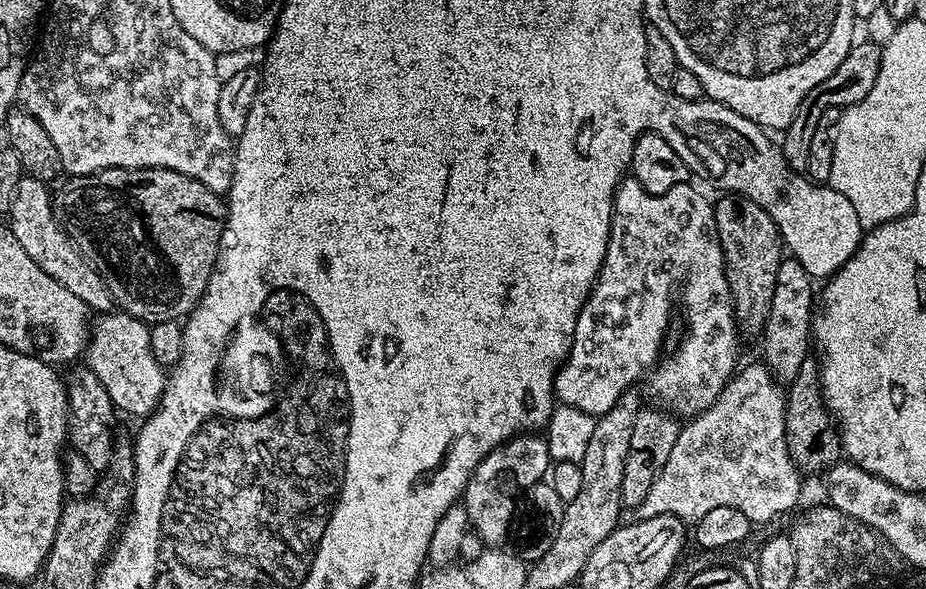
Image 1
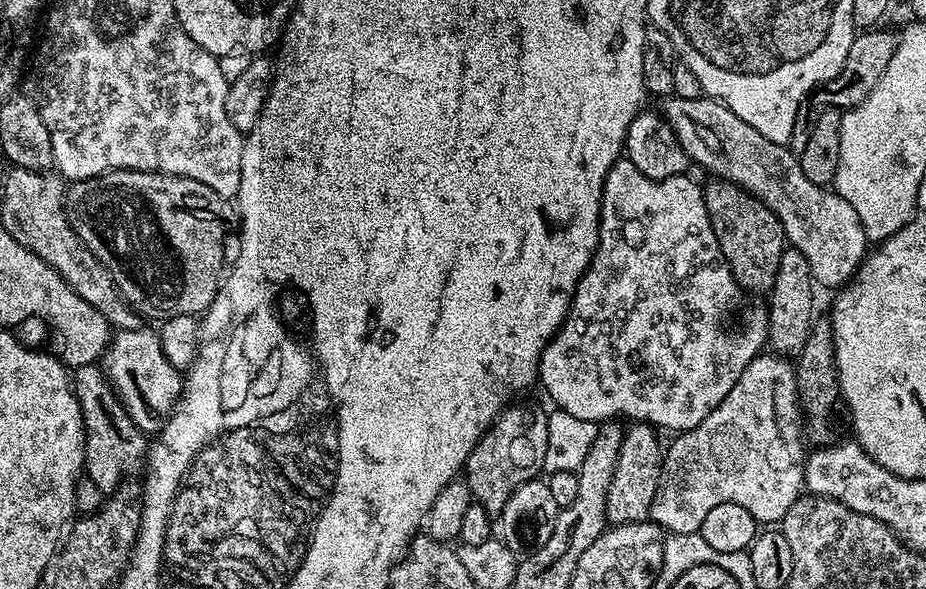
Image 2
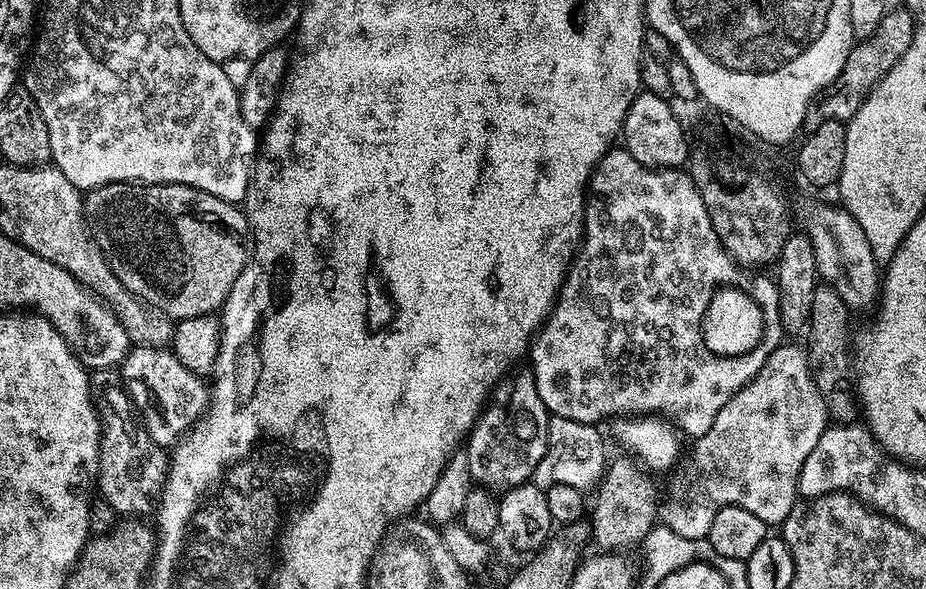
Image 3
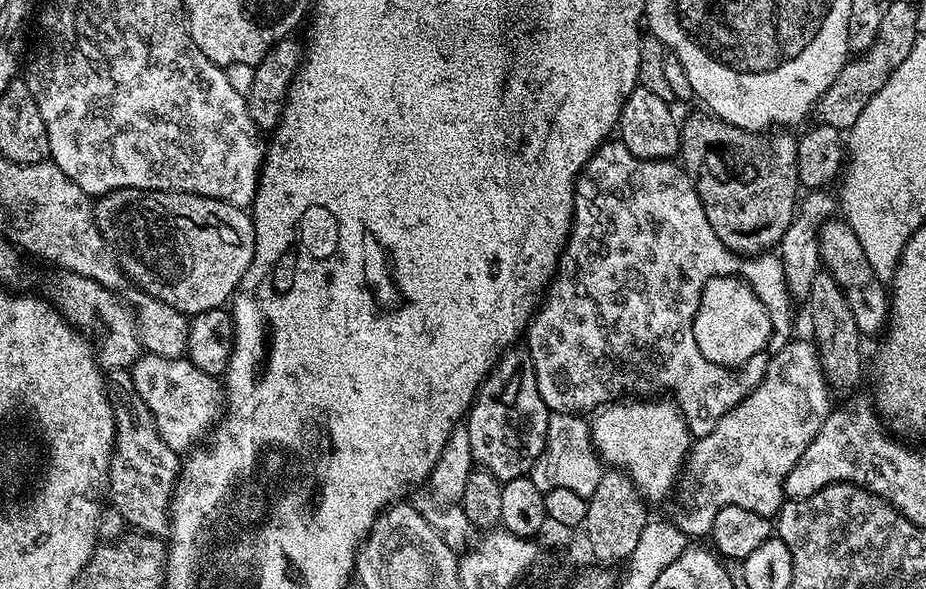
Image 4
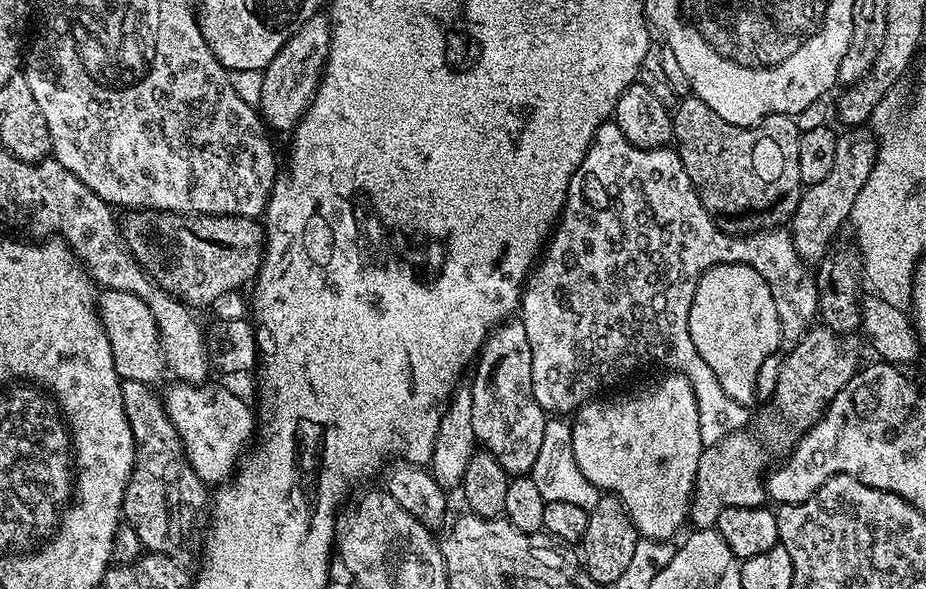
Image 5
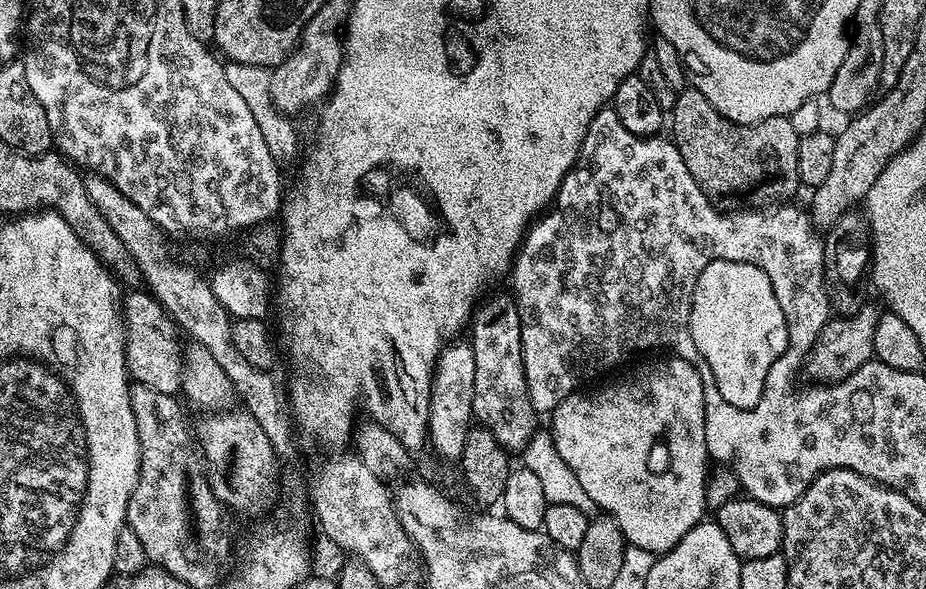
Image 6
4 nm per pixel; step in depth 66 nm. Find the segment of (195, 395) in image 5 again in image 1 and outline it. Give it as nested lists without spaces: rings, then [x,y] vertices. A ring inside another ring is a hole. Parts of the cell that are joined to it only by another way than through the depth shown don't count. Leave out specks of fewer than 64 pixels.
[[[113,310],[97,315],[90,324],[86,349],[86,366],[98,374],[98,382],[106,386],[113,405],[124,412],[133,412],[139,418],[147,418],[160,404],[166,383],[165,369],[150,350],[149,325],[129,316],[123,310]],[[97,319],[97,320],[96,320]]]

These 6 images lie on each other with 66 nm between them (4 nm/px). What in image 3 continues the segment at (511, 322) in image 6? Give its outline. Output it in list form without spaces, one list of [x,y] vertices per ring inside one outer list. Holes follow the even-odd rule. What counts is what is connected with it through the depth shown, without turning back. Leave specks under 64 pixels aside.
[[[519,371],[505,376],[492,389],[484,411],[466,437],[473,481],[493,494],[503,494],[514,486],[529,483],[548,445],[549,410],[538,394],[532,371]]]

